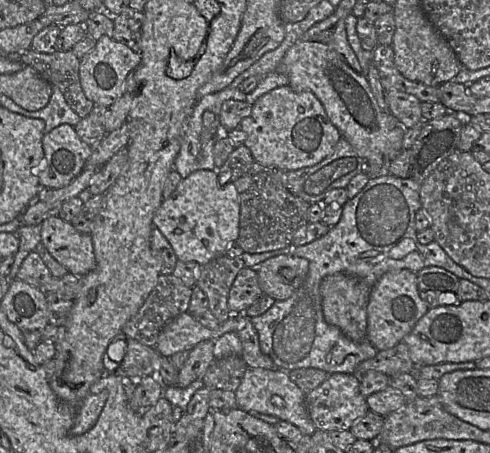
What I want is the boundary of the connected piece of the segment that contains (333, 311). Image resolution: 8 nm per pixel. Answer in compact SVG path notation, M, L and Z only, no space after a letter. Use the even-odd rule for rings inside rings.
M340 272L326 276L320 284L325 321L338 327L343 334L355 342L368 340L367 305L372 287L361 277L348 273Z

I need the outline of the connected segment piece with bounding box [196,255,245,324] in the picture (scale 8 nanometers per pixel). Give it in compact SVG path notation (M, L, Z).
M226 255L200 265L196 286L206 294L208 309L220 324L230 318L228 294L237 274L244 267L241 257L229 258Z

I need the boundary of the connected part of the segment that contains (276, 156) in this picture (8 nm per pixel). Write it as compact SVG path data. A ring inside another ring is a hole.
M288 85L275 88L259 97L252 104L250 115L241 120L239 129L246 133L244 145L251 151L256 163L282 171L293 171L318 164L333 153L341 137L339 130L329 121L321 102L313 93L295 92Z

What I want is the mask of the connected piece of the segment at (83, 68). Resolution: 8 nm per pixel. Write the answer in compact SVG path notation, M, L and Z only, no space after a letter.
M103 35L95 47L80 59L79 80L85 96L94 104L110 107L125 93L126 78L140 63L140 52L135 52L127 45Z

